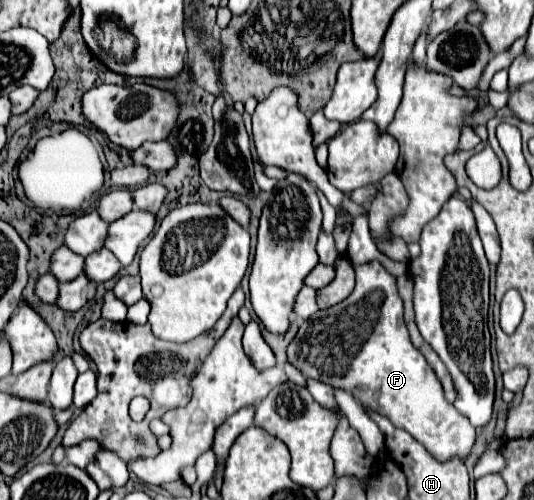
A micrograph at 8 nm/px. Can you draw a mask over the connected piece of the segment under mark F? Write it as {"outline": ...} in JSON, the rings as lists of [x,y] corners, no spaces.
{"outline":[[[377,260],[351,266],[357,274],[355,290],[341,304],[335,304],[329,310],[319,310],[313,318],[309,318],[309,322],[301,324],[295,340],[287,348],[289,362],[299,368],[303,376],[321,380],[333,388],[343,388],[371,410],[387,416],[397,428],[407,430],[417,442],[421,442],[425,450],[439,462],[447,462],[455,456],[465,460],[475,446],[475,428],[463,414],[455,410],[453,404],[445,400],[443,386],[433,368],[411,344],[409,330],[403,320],[403,300],[399,296],[397,278],[389,274],[385,266]]]}

